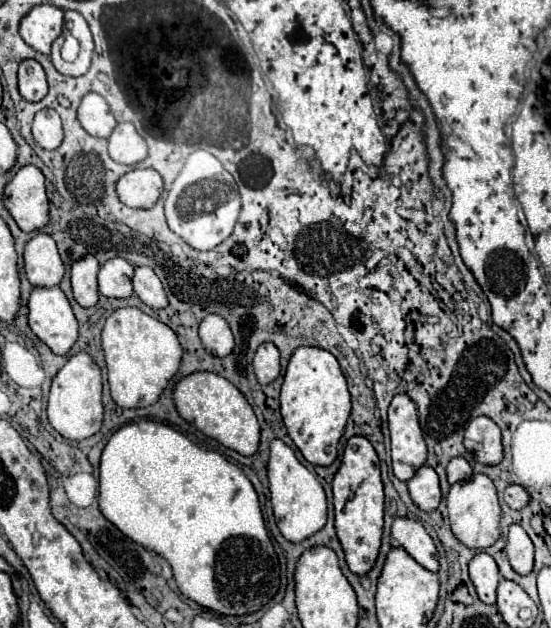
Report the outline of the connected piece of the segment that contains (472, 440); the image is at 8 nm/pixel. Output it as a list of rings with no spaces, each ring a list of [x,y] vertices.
[[[476,417],[464,433],[464,447],[474,461],[484,465],[498,465],[504,457],[500,427],[490,417]]]

